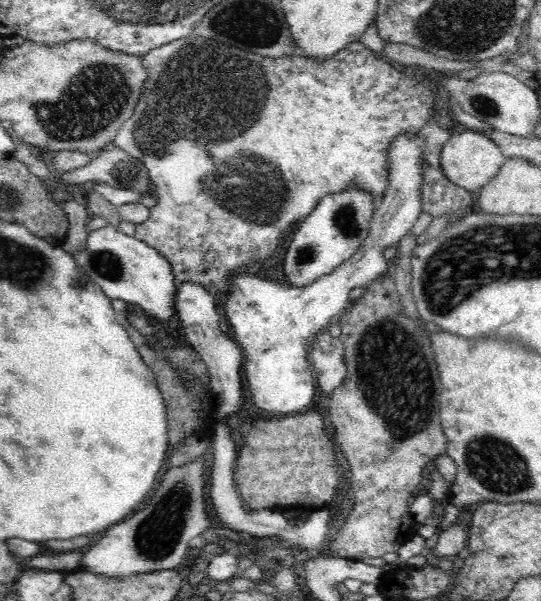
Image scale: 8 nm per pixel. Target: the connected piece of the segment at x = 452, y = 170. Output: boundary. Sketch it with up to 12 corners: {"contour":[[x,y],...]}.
{"contour":[[473,129],[451,134],[440,153],[449,181],[469,192],[506,160]]}

